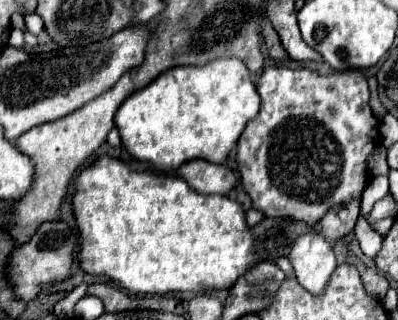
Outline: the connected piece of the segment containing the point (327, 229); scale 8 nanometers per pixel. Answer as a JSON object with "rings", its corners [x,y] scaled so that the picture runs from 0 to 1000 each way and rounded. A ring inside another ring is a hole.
{"rings":[[[887,619],[882,631],[862,638],[862,644],[837,644],[802,694],[807,731],[817,738],[817,750],[842,756],[842,750],[872,738],[892,706],[902,656],[907,656],[907,619]]]}

